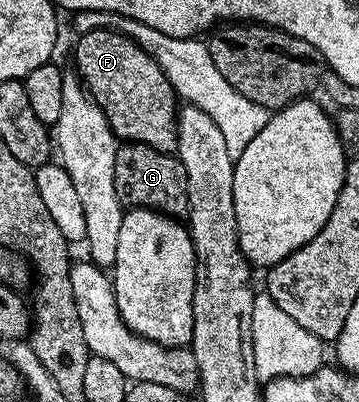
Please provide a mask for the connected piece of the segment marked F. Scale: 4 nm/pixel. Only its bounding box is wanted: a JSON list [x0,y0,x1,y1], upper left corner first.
[74,29,179,153]

